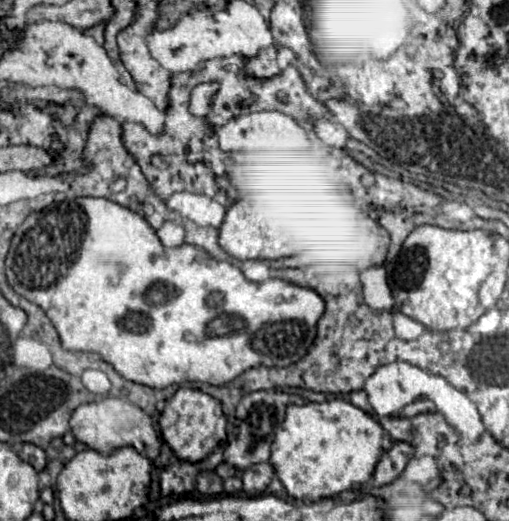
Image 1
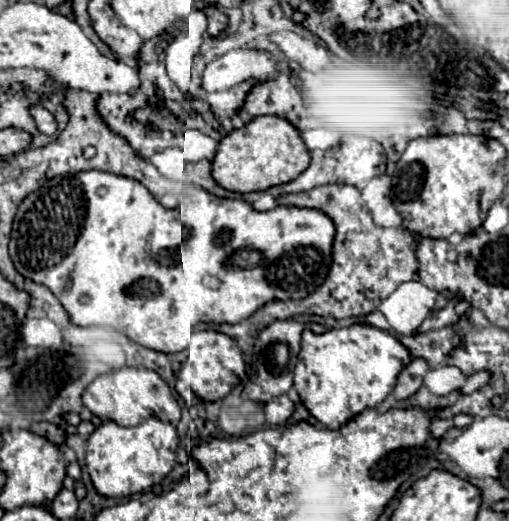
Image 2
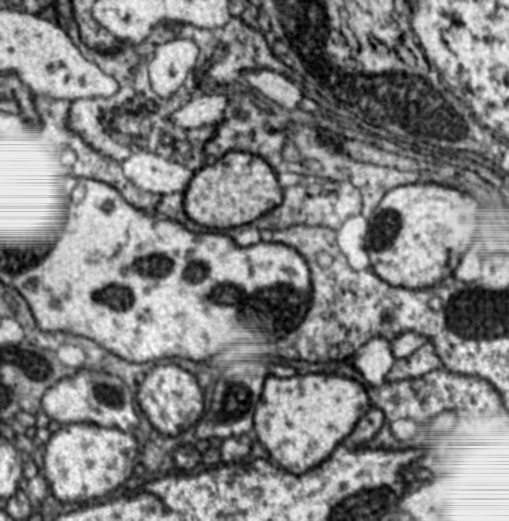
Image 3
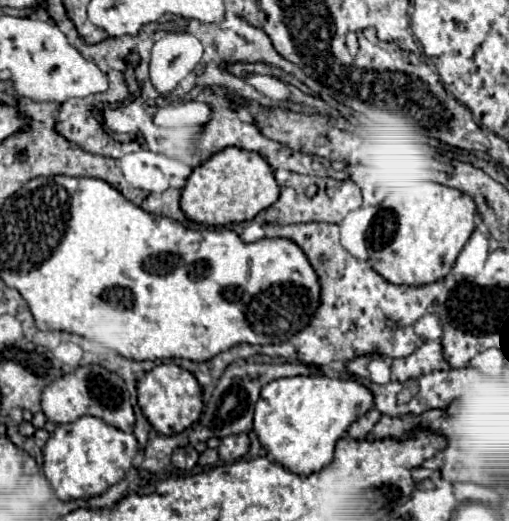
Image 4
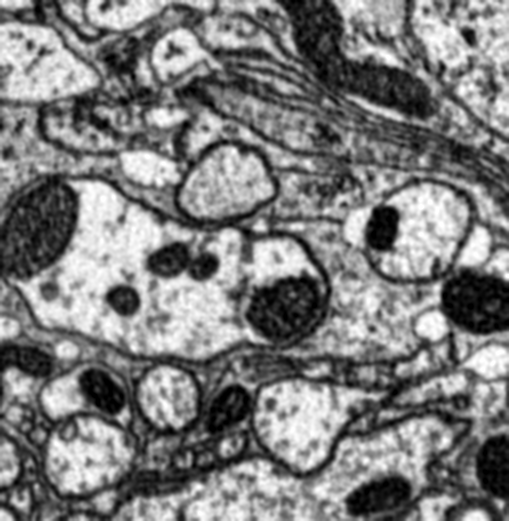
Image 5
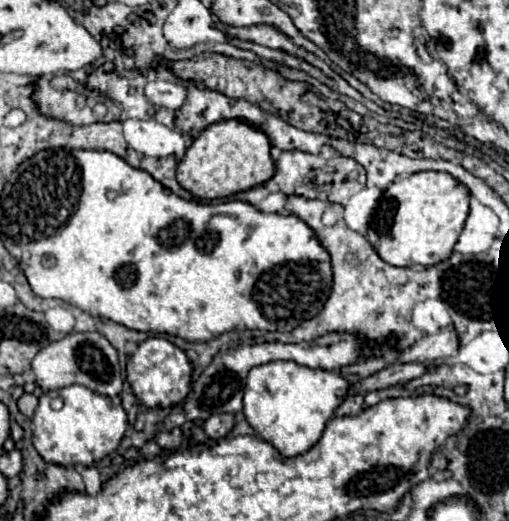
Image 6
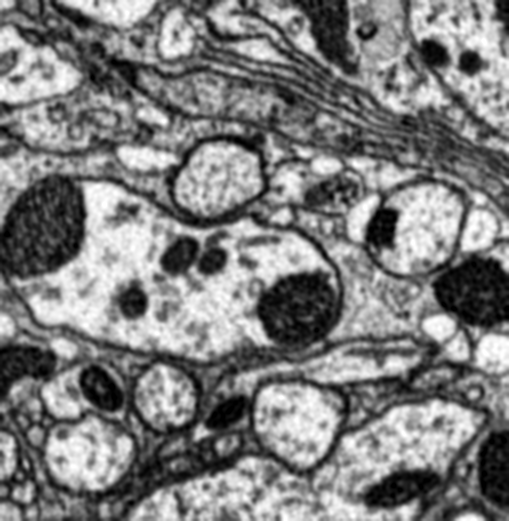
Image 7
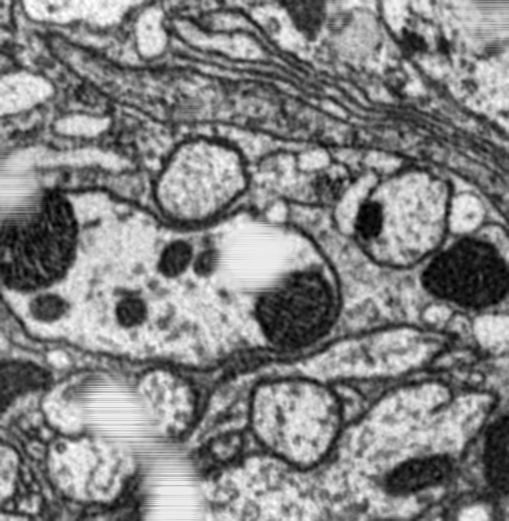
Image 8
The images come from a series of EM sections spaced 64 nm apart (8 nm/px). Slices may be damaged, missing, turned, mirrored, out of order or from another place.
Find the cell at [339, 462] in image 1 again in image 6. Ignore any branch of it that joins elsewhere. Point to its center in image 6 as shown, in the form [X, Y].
[289, 404]

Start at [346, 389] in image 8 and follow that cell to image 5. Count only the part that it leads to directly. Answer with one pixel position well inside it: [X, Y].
[364, 423]

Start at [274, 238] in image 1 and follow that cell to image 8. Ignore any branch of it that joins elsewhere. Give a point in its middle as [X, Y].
[202, 177]

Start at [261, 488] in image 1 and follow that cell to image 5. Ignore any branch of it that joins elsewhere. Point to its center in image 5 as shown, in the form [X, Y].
[229, 448]

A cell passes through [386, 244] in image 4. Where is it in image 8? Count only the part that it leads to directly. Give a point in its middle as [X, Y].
[403, 220]

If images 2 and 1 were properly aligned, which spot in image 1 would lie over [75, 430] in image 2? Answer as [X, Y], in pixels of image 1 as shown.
[53, 452]

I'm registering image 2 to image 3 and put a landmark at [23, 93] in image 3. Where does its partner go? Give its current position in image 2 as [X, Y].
[39, 91]

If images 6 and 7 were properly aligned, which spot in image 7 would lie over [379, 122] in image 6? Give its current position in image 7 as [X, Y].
[373, 135]

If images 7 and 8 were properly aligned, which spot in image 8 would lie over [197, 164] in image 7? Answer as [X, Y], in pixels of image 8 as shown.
[182, 169]

